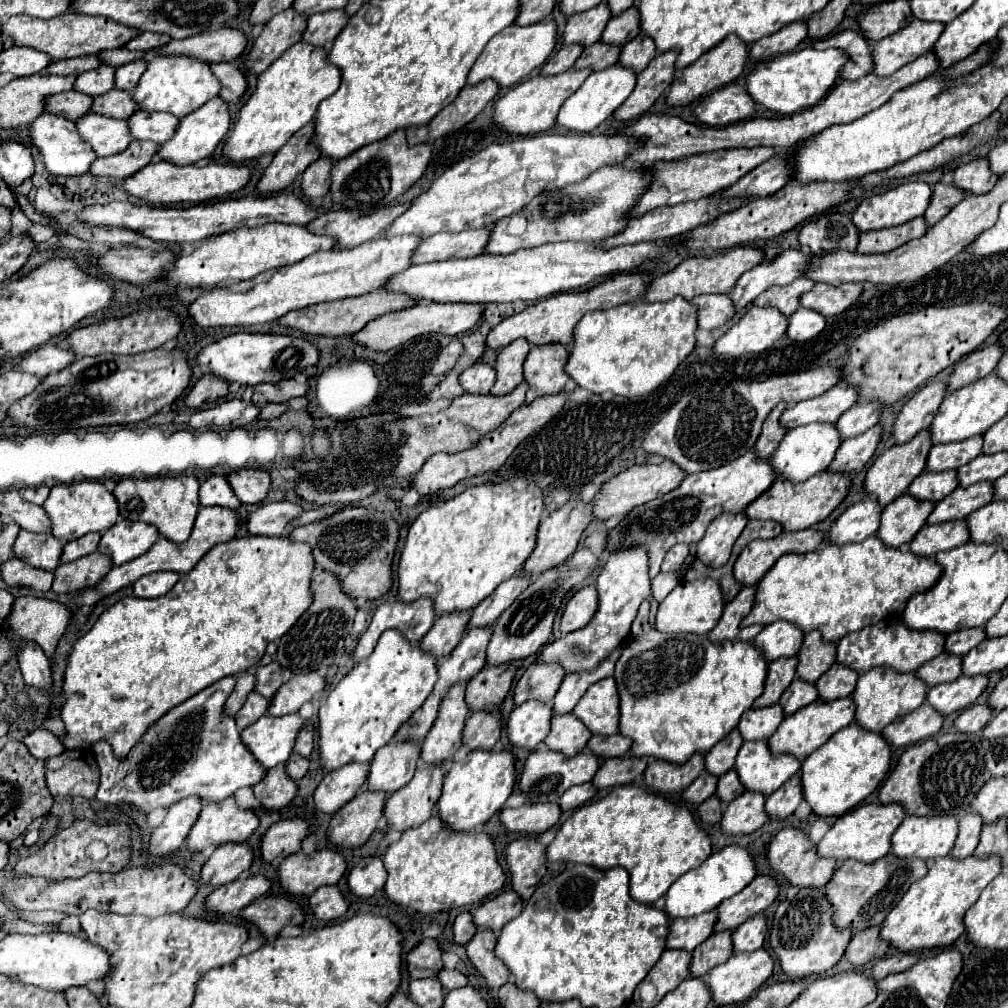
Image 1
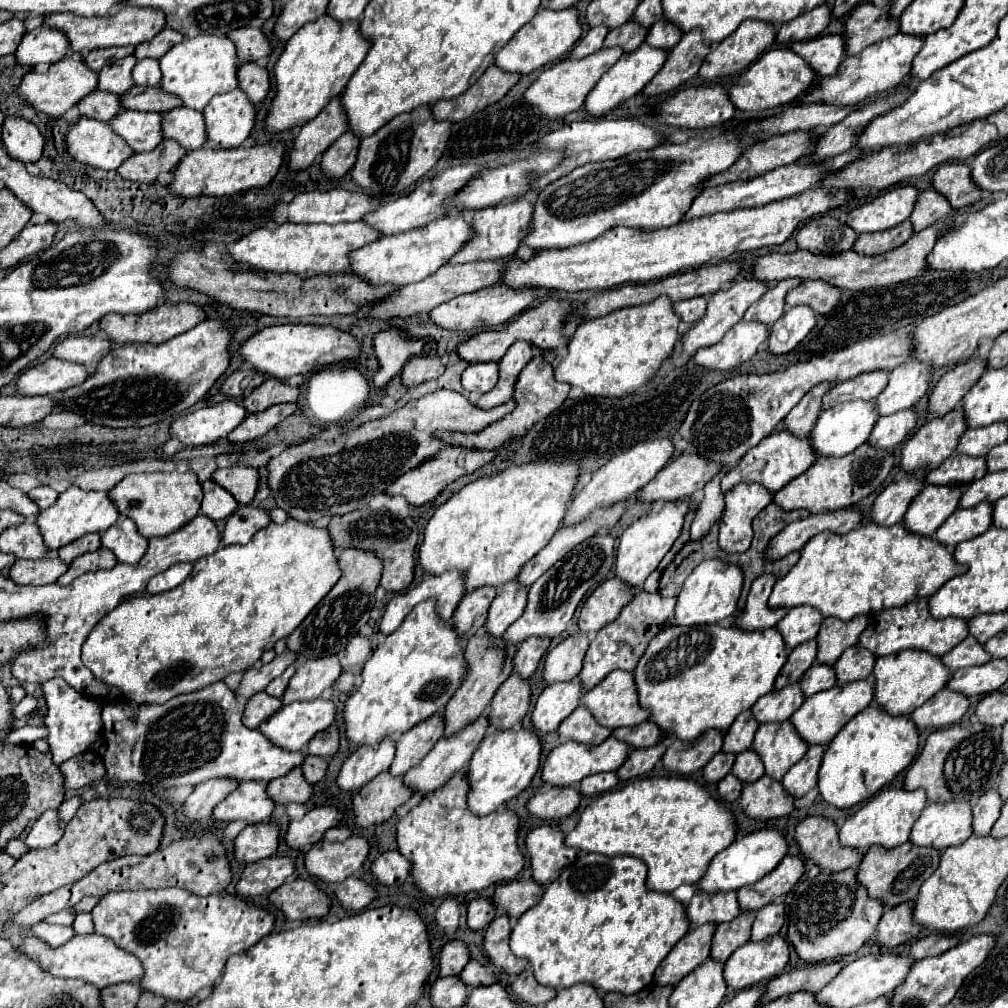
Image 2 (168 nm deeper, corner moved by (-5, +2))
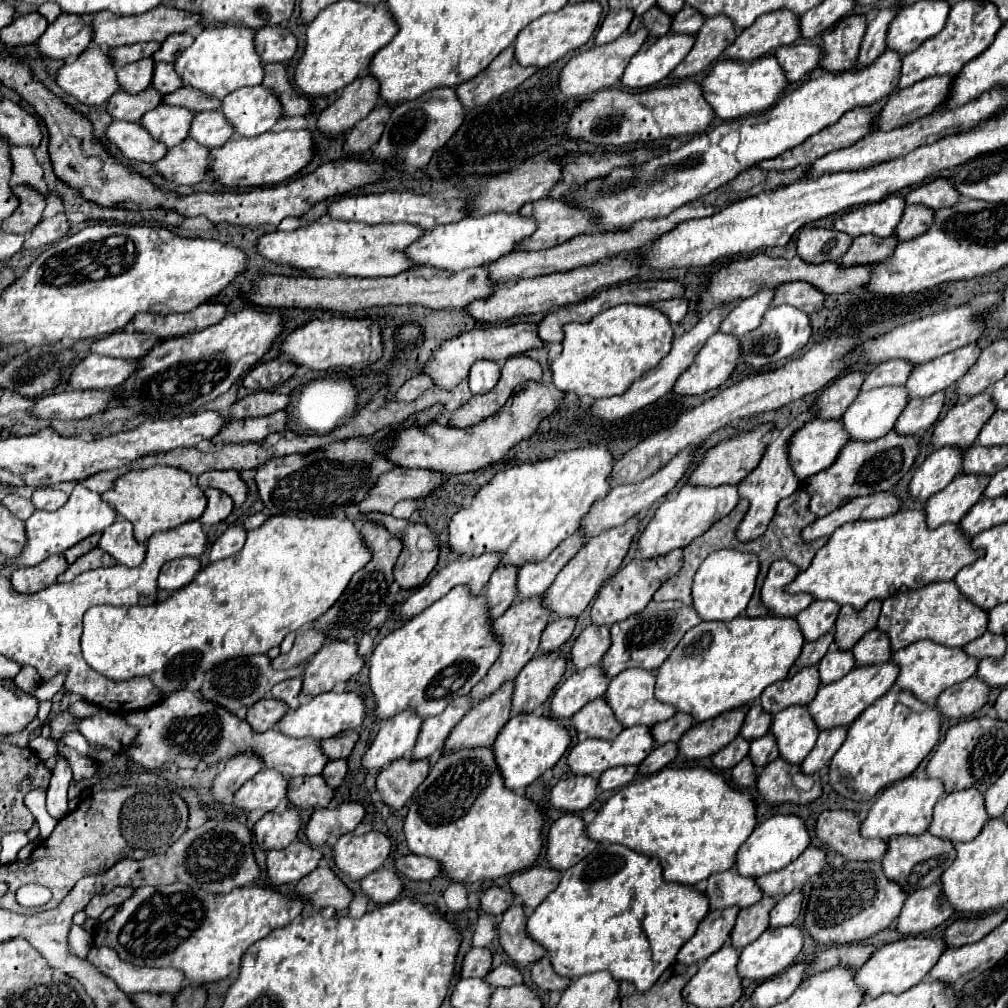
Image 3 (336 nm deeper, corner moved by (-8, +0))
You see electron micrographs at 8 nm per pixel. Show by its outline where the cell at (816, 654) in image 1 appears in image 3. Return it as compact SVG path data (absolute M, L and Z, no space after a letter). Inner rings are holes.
M872 599L864 607L864 611L856 611L854 607L842 607L836 619L836 647L838 649L852 649L868 631L872 631L880 617L882 601Z

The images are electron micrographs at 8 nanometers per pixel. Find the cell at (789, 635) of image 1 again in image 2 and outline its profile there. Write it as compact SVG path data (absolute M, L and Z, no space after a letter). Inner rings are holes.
M801 605L789 609L789 613L777 623L777 631L781 633L785 647L791 651L797 645L815 639L821 621L823 617L821 613L817 613L817 609L811 609L809 605Z

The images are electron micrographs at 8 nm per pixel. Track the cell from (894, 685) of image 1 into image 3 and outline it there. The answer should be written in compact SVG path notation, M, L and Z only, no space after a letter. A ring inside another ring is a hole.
M916 641L910 647L896 651L892 661L900 667L896 685L902 691L912 691L924 703L936 701L944 689L972 677L980 663L978 659L972 659L972 655L964 655L962 647L944 647L944 645L938 645L932 641Z

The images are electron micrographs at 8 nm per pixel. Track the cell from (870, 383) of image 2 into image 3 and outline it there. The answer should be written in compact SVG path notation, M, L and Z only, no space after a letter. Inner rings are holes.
M890 359L888 363L878 363L874 371L866 375L862 391L870 391L884 385L904 385L914 367L916 367L914 363L908 363L904 359Z

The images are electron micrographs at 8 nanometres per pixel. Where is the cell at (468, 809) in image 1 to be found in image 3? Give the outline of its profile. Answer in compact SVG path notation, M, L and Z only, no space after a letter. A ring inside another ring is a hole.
M518 713L506 725L504 731L498 735L494 743L496 763L502 771L506 787L522 793L532 781L536 781L546 769L552 769L560 757L566 753L572 737L566 727L562 727L554 717L534 715L534 713Z

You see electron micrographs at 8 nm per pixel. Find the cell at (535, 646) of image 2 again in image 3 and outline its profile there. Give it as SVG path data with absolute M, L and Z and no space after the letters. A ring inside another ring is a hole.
M554 619L554 621L550 621L542 633L540 651L548 653L548 651L558 649L564 641L570 639L574 627L576 627L576 619Z

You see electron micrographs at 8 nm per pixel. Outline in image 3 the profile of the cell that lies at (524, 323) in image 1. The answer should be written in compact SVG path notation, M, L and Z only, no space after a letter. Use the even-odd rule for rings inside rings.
M514 323L514 325L498 325L498 327L486 327L486 329L472 329L468 333L462 333L454 339L448 339L440 345L438 351L432 353L428 363L422 367L422 373L430 375L434 385L440 389L454 389L460 381L468 377L468 371L476 359L490 359L490 361L500 361L508 359L512 355L524 353L532 347L540 347L542 341L538 339L536 325L532 323Z

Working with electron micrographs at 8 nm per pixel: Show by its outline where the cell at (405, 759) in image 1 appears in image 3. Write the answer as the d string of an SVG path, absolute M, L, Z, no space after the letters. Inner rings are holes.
M460 695L460 699L454 699L442 715L424 719L416 747L412 751L412 759L424 759L440 751L444 747L444 739L450 735L454 725L468 713L470 707L472 707L470 695Z

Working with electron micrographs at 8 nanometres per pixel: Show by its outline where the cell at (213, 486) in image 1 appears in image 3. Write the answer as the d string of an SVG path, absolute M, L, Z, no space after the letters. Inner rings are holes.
M206 489L204 493L206 493L206 499L208 499L208 507L200 517L200 523L202 525L216 525L216 523L224 521L234 507L232 499L218 489Z

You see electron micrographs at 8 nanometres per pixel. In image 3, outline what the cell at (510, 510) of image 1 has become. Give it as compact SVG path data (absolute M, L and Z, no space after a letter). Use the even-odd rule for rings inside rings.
M592 445L572 451L556 453L552 459L544 459L538 463L522 463L512 469L496 473L496 477L484 485L472 501L462 507L450 521L450 547L462 555L482 555L488 551L502 551L504 565L522 567L528 561L542 561L546 559L566 537L576 533L580 527L580 519L588 513L588 507L596 503L596 499L604 499L610 491L610 475L614 469L614 455L606 451L606 447Z

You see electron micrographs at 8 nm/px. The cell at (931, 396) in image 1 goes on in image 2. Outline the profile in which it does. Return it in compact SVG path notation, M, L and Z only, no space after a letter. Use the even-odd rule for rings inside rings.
M981 357L969 359L965 363L959 363L951 371L947 371L937 385L933 387L927 403L927 413L941 417L957 407L957 403L963 399L963 395L969 391L969 385L973 385L985 371L985 361Z

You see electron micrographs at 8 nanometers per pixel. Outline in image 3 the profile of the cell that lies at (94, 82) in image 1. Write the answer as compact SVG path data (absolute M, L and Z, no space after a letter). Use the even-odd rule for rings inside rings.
M140 59L136 63L124 65L118 69L118 81L122 89L138 89L144 91L152 83L152 71L154 71L154 59Z

